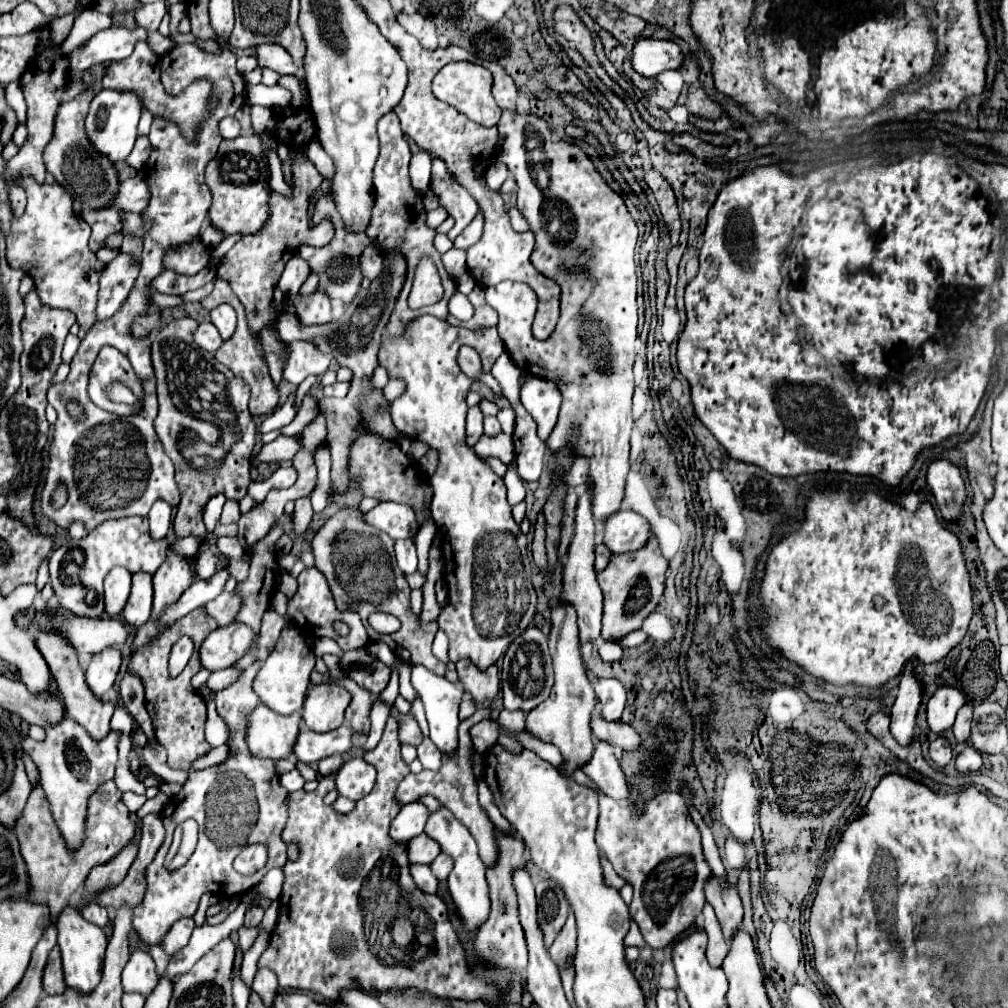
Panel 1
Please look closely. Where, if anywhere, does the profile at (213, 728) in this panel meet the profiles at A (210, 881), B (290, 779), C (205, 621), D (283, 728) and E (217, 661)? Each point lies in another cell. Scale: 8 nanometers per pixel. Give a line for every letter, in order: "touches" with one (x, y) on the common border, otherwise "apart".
A: touches (223, 719)
B: apart
C: touches (205, 724)
D: apart
E: apart

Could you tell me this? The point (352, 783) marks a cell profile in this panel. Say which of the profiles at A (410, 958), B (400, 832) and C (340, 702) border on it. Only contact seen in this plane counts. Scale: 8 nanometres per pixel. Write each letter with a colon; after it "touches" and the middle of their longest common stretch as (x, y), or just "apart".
A: touches (375, 778)
B: apart
C: apart

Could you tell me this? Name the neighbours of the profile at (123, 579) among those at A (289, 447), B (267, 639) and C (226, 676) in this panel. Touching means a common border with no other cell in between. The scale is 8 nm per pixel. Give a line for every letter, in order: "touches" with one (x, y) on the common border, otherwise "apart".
A: apart
B: apart
C: apart

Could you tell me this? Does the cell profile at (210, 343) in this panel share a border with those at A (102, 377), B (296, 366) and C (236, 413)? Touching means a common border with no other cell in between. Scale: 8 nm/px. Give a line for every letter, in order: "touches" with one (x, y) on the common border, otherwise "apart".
A: apart
B: apart
C: touches (200, 345)

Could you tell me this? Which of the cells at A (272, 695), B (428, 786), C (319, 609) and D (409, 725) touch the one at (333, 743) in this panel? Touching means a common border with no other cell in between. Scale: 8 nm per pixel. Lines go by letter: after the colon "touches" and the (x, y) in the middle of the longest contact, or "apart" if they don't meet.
A: apart
B: apart
C: apart
D: apart

